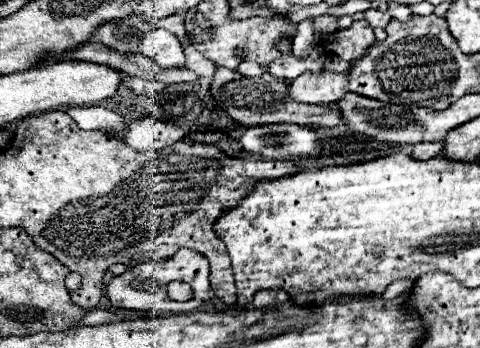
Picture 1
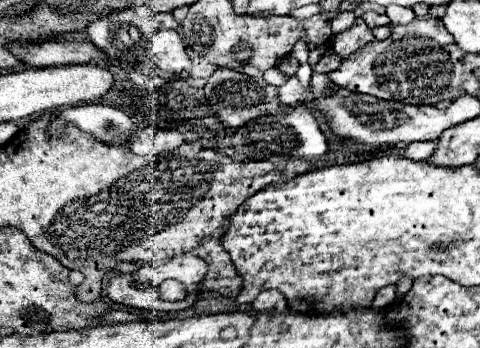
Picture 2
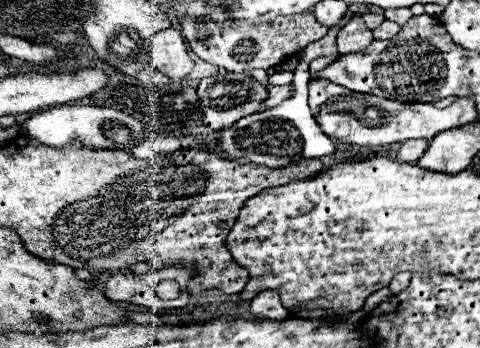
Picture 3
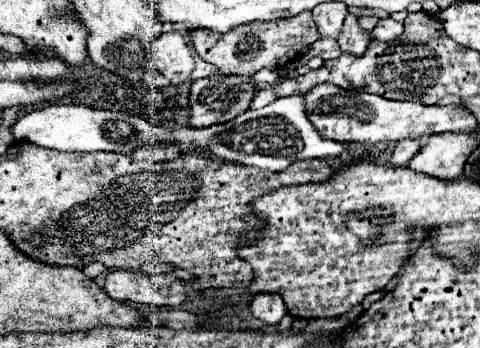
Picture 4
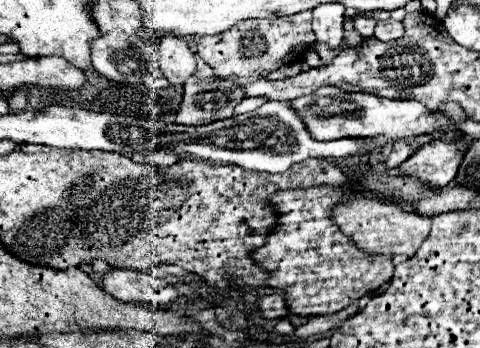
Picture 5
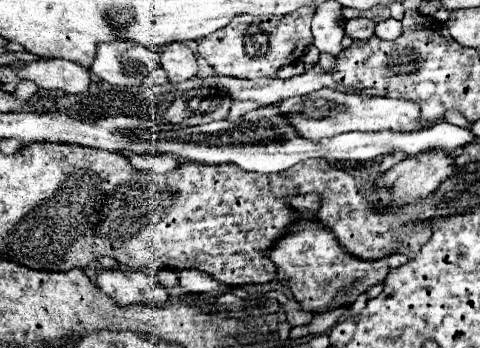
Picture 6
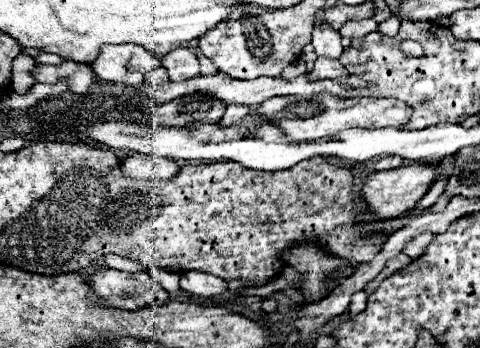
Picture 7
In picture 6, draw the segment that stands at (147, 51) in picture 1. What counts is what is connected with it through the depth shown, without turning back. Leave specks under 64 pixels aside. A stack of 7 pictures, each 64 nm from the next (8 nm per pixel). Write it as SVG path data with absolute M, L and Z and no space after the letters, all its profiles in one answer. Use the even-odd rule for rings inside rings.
M180 42L168 44L164 48L162 56L160 56L160 62L162 62L162 68L166 70L166 74L168 74L172 84L178 84L178 82L184 82L188 78L194 78L196 72L198 72L194 52L188 46L180 44Z

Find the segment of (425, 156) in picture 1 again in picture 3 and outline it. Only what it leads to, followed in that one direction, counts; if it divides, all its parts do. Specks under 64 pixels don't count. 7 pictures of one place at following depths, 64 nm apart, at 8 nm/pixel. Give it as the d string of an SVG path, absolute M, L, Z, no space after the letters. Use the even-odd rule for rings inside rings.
M406 140L406 142L402 142L402 146L398 150L398 160L416 162L424 154L426 146L428 146L428 140Z

